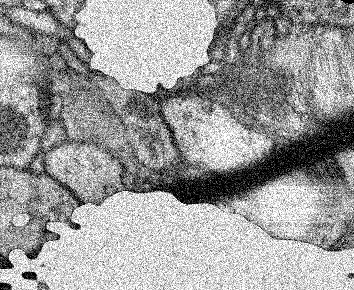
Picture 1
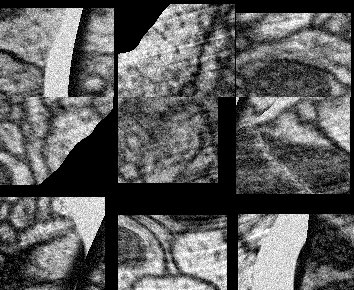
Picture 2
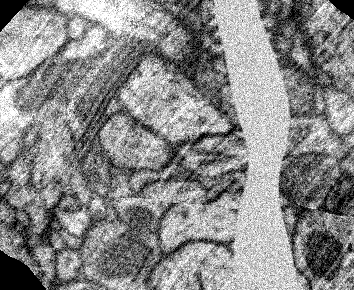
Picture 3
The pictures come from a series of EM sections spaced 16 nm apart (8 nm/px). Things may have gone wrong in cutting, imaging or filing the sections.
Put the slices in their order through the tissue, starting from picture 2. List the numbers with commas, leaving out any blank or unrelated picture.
2, 3, 1

